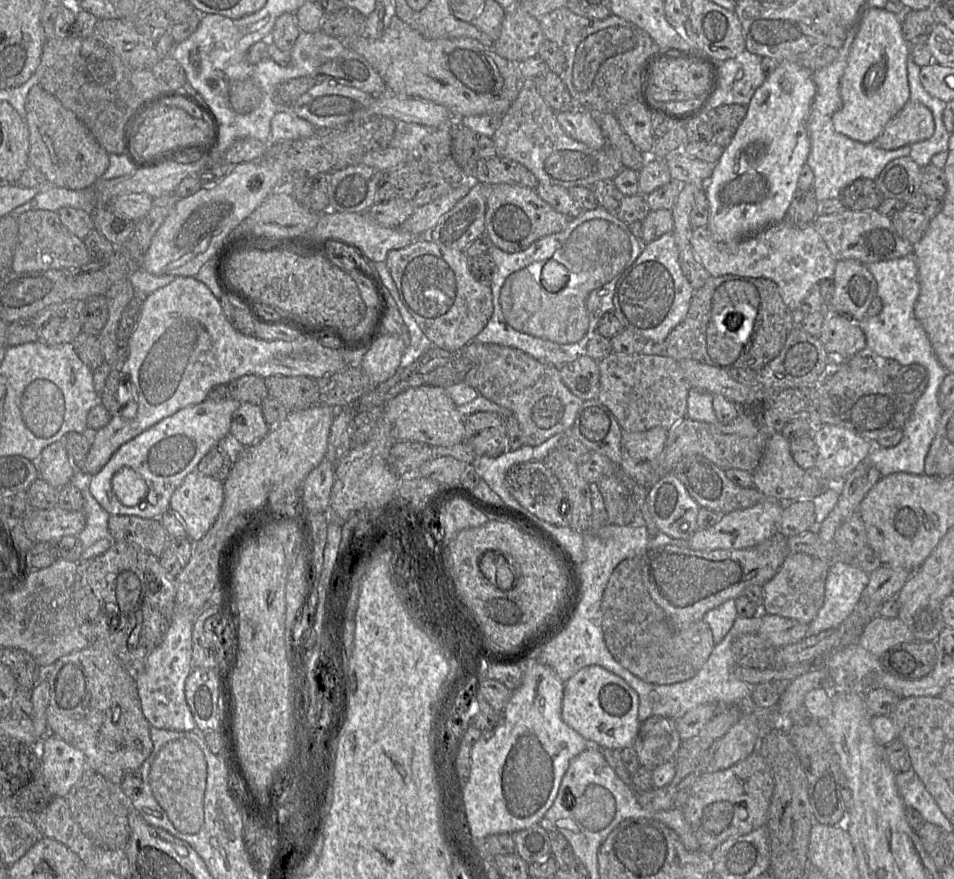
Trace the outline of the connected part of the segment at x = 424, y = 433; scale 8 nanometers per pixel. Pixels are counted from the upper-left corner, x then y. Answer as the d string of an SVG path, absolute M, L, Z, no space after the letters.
M411 387L383 407L383 416L391 426L394 441L417 441L431 447L449 446L464 441L465 416L458 412L457 406L442 387Z

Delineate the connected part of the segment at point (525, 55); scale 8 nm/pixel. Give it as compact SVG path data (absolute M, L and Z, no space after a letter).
M515 7L506 11L494 51L516 63L537 56L545 39L539 20Z

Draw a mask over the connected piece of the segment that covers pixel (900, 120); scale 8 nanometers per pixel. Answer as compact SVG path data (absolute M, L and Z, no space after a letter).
M909 100L885 125L873 143L883 150L895 150L929 139L933 132L931 111L921 103Z

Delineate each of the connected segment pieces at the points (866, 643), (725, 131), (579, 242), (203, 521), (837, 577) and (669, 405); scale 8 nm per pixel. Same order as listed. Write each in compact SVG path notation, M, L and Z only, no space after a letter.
M874 617L862 629L857 643L875 657L895 645L914 641L910 629L898 618Z
M739 104L722 105L706 110L707 125L712 132L712 143L726 148L732 141L746 115L746 107Z
M600 207L570 218L564 231L540 238L522 252L506 253L489 243L488 253L495 263L495 273L489 285L493 313L472 341L515 348L558 369L586 355L588 341L596 333L598 322L604 314L614 313L617 281L642 250L642 241L633 236L628 226Z
M194 470L173 492L170 508L183 520L188 537L198 541L215 522L223 501L223 481Z
M836 561L828 569L824 602L808 624L807 637L835 628L853 611L869 581L869 574L855 564Z
M611 352L598 361L600 387L597 400L615 416L623 431L641 432L654 427L669 430L686 417L690 385L676 360L663 354L618 354Z

